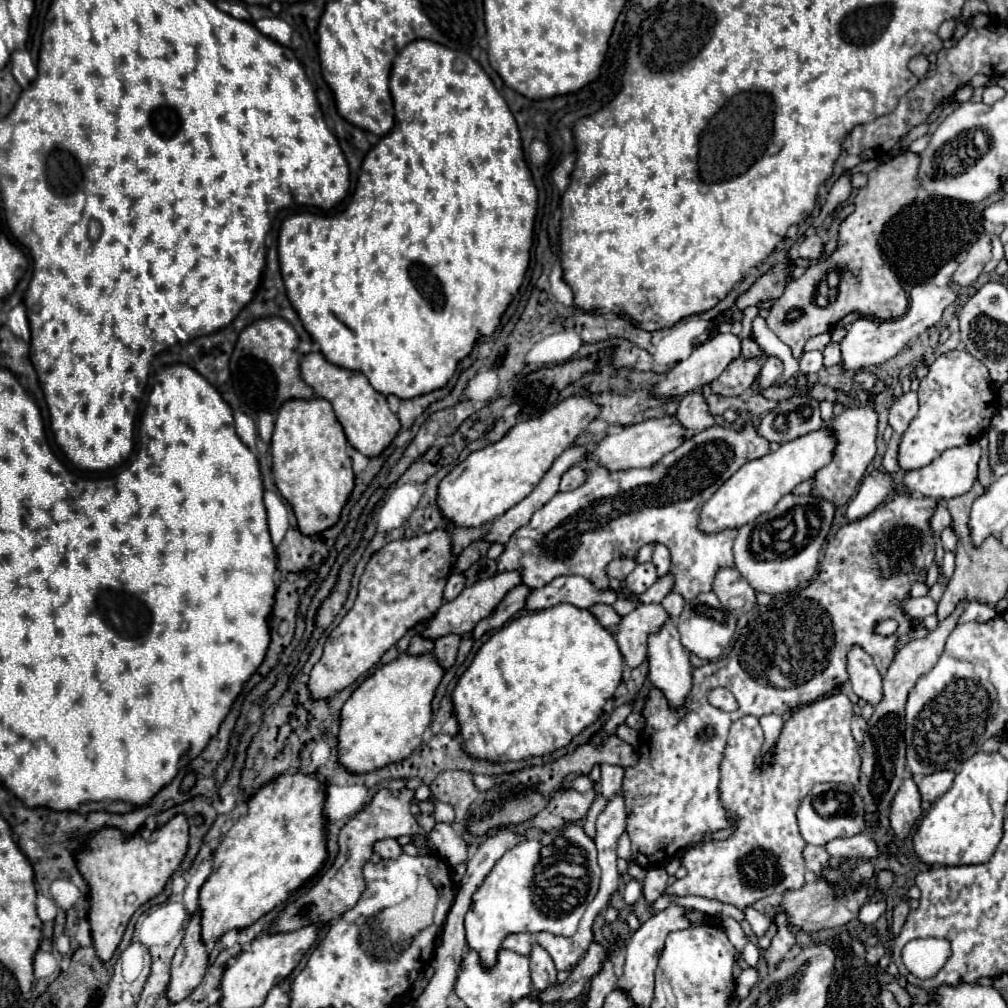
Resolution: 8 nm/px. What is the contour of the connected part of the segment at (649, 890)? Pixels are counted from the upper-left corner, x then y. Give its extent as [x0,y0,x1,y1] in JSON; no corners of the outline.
[644,867,668,901]

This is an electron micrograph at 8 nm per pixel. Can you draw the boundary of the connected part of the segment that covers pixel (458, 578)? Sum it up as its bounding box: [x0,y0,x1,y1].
[444,575,464,601]

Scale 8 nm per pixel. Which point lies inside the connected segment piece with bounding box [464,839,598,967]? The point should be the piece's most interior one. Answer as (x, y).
(514, 897)

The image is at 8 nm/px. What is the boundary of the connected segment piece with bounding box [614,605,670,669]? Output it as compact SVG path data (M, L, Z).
M640 605L620 619L614 637L628 667L634 669L646 659L648 635L658 631L658 625L662 625L668 617L670 615L662 609L662 605Z

